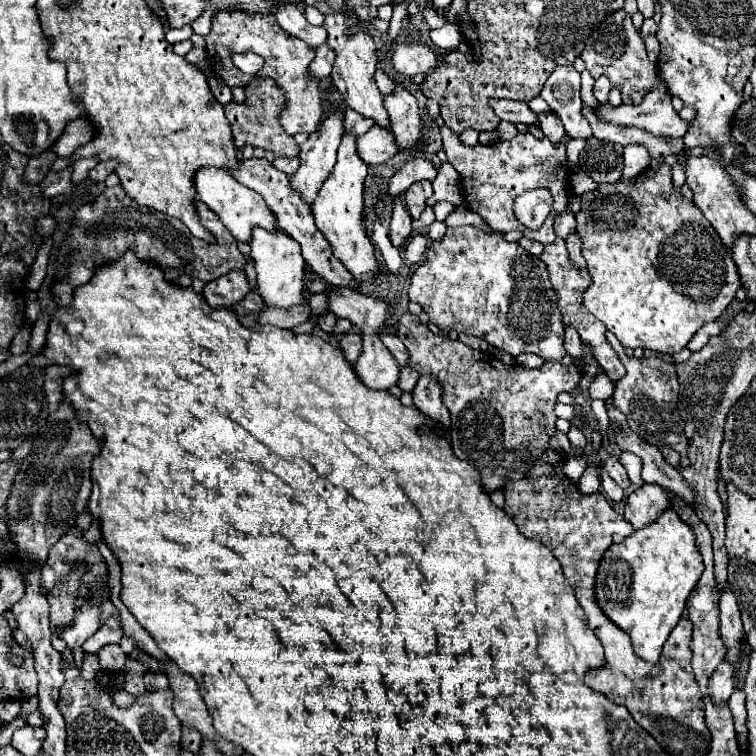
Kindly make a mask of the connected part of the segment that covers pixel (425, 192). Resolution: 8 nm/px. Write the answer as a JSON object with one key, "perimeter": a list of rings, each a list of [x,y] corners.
{"perimeter":[[[421,180],[421,182],[415,182],[409,186],[409,190],[405,192],[405,204],[407,204],[407,210],[413,220],[419,220],[419,216],[425,208],[425,200],[431,194],[433,194],[433,188],[431,188],[429,180]]]}

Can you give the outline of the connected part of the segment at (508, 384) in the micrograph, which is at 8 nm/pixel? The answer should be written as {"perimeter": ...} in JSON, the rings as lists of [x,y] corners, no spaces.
{"perimeter":[[[413,314],[399,318],[397,336],[409,348],[409,366],[419,374],[433,374],[443,388],[443,402],[451,412],[451,444],[457,458],[475,464],[487,492],[503,488],[507,480],[521,480],[529,474],[549,440],[557,434],[555,404],[557,396],[579,386],[581,372],[577,366],[563,366],[557,360],[541,368],[523,368],[503,364],[497,356],[479,352],[463,342],[433,334]]]}

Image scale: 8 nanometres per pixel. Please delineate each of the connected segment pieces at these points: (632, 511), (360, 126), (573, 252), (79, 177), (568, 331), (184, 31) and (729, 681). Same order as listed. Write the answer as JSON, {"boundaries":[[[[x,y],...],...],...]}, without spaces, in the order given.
{"boundaries":[[[[643,484],[627,496],[623,516],[635,530],[641,530],[655,522],[665,508],[669,508],[667,492],[663,492],[663,488],[657,484]]],[[[351,108],[345,110],[345,132],[355,132],[355,134],[365,134],[369,128],[373,128],[373,120],[361,116],[359,112],[353,112]]],[[[577,234],[567,238],[567,248],[569,248],[569,258],[573,260],[573,264],[579,264],[579,268],[587,268],[585,258],[581,256],[581,242],[579,242]]],[[[81,158],[81,160],[77,160],[75,164],[73,164],[73,184],[79,184],[79,182],[83,182],[85,178],[87,178],[87,172],[93,168],[97,164],[97,160],[95,158]]],[[[565,328],[565,348],[567,348],[569,356],[573,356],[575,360],[581,360],[583,358],[581,338],[577,336],[577,330],[575,328]]],[[[185,26],[185,28],[181,28],[181,30],[169,28],[169,30],[167,30],[167,34],[165,34],[165,38],[167,38],[171,44],[177,44],[177,42],[187,40],[191,34],[193,34],[193,28],[191,28],[191,26]]],[[[721,662],[713,676],[709,678],[709,694],[713,696],[713,704],[725,704],[733,692],[733,668],[729,662]]]]}

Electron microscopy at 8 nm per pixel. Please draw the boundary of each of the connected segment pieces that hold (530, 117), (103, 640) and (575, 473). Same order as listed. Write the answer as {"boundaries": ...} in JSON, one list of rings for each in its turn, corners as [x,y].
{"boundaries":[[[[489,100],[489,106],[493,112],[507,122],[523,122],[523,124],[537,124],[537,116],[529,110],[525,102],[513,102],[513,100]]],[[[111,618],[83,644],[83,652],[85,654],[97,654],[105,644],[119,644],[121,638],[123,638],[121,622]]],[[[571,456],[571,458],[567,458],[563,472],[565,472],[565,476],[569,476],[569,480],[577,482],[583,476],[585,468],[587,468],[587,458],[585,456]]]]}

